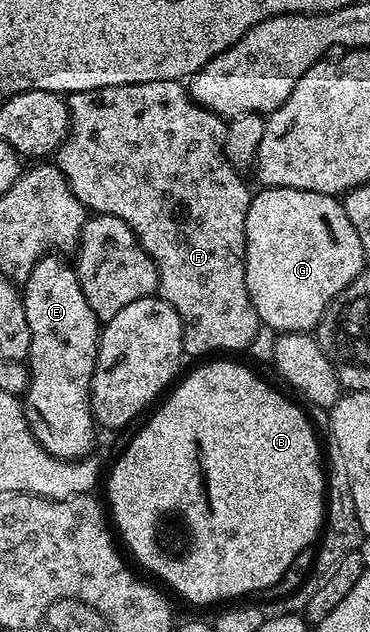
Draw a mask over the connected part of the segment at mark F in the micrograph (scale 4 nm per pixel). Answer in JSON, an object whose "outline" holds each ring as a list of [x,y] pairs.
{"outline":[[[150,80],[142,84],[122,84],[121,86],[111,86],[110,88],[98,88],[97,90],[87,90],[86,92],[74,92],[67,95],[66,101],[68,103],[68,116],[70,119],[70,129],[68,136],[65,138],[64,143],[61,144],[59,150],[54,155],[54,164],[64,174],[64,179],[68,182],[68,186],[74,192],[74,196],[83,204],[85,211],[91,212],[93,215],[109,214],[110,216],[118,216],[118,220],[122,220],[127,226],[132,229],[134,236],[142,244],[142,248],[154,260],[156,271],[160,277],[160,285],[158,287],[159,297],[164,298],[174,308],[174,312],[178,312],[178,316],[182,320],[182,332],[184,333],[184,353],[191,356],[191,354],[208,354],[204,356],[216,356],[219,350],[244,350],[256,338],[256,333],[262,330],[262,323],[258,312],[254,308],[254,304],[248,295],[246,288],[246,268],[244,267],[244,253],[246,252],[246,212],[252,203],[253,191],[248,190],[246,183],[240,179],[241,174],[237,167],[231,166],[228,158],[224,154],[224,137],[226,136],[226,122],[216,115],[212,110],[206,110],[204,107],[198,105],[188,92],[187,85],[183,81],[175,82],[174,80]]]}

